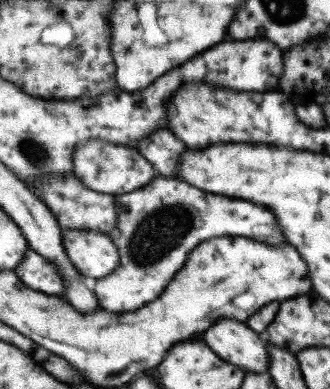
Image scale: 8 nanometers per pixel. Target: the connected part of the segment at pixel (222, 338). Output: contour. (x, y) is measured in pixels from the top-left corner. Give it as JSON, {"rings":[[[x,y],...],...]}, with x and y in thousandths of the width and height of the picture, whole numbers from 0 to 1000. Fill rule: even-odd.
{"rings":[[[676,817],[673,825],[652,828],[652,835],[612,861],[609,874],[627,879],[627,887],[639,889],[658,913],[712,941],[727,941],[748,959],[806,959],[809,941],[818,941],[818,910],[797,866],[748,841],[742,828]]]}

